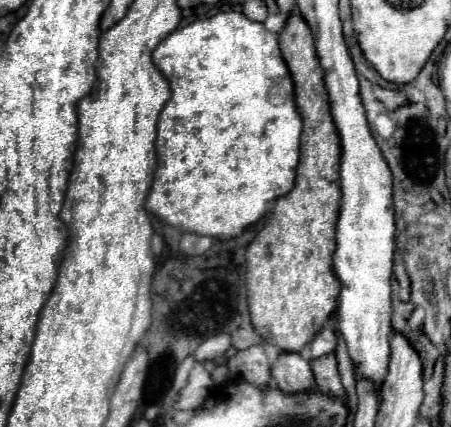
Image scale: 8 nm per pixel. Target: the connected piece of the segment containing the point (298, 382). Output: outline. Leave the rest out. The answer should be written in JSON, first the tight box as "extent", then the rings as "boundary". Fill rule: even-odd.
{"extent":[272,352,314,394],"boundary":[[[280,352],[278,360],[272,366],[272,378],[284,394],[310,392],[314,386],[314,372],[310,368],[310,362],[300,354],[290,352]]]}

